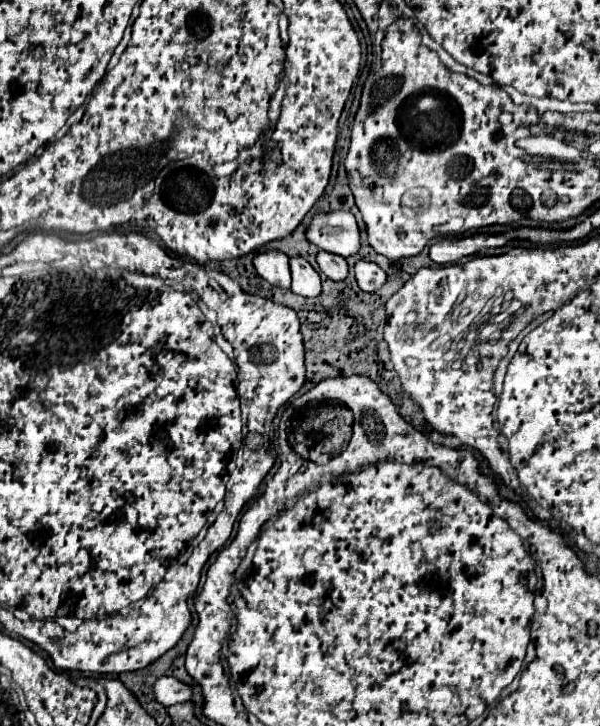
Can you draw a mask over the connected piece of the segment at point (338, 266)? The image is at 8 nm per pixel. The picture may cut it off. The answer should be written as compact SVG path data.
M319 251L317 253L317 263L321 267L321 271L333 279L333 281L345 281L349 275L349 265L347 259L329 251Z

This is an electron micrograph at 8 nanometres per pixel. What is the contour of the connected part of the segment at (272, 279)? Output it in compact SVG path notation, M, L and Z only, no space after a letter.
M263 251L253 259L253 265L257 273L267 279L271 285L277 285L281 289L291 287L291 269L289 269L289 257L281 251Z

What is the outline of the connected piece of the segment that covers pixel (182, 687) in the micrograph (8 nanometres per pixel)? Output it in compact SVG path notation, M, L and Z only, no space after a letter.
M161 677L155 683L155 697L165 707L191 701L193 697L193 685L187 685L175 677Z

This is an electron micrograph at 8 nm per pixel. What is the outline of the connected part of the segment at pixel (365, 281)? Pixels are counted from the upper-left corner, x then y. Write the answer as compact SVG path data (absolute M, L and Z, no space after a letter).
M365 259L355 263L355 277L357 277L359 287L367 293L377 291L387 283L387 273L377 263L371 263Z

